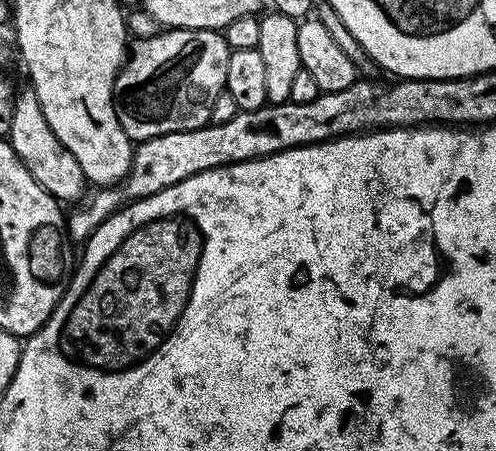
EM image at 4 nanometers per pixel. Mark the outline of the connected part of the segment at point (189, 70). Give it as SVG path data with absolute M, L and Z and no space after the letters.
M169 28L159 30L156 36L147 36L136 44L134 41L111 88L111 104L125 134L132 142L138 142L161 134L206 126L211 119L213 102L217 102L227 87L230 57L226 38L222 31L214 28Z

